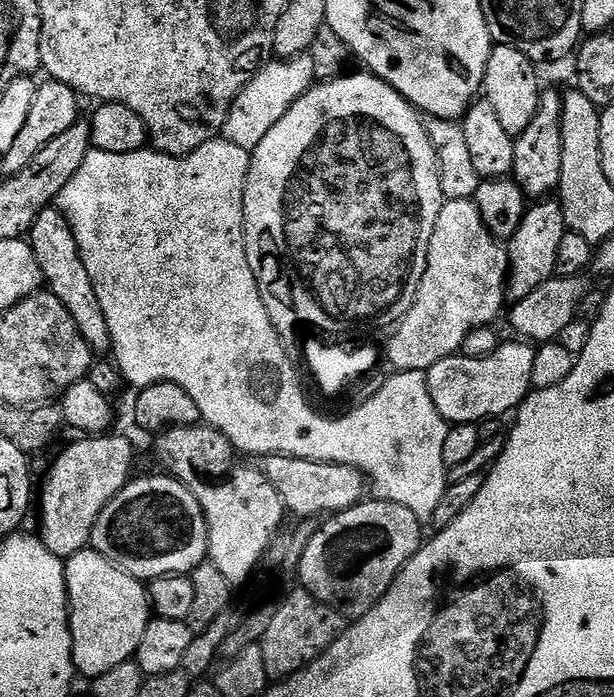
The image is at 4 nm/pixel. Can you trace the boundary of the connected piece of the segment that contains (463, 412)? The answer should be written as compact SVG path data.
M524 340L505 341L501 343L498 350L492 355L488 355L482 360L476 360L463 354L447 356L434 366L428 368L425 373L427 378L427 389L430 398L437 406L438 412L442 414L449 424L480 424L485 420L502 418L503 415L515 411L527 395L529 395L534 368L534 358L536 357L535 347Z

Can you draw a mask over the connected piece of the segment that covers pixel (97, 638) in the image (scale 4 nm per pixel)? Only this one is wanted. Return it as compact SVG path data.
M94 550L64 560L64 581L68 587L68 626L72 630L75 671L80 676L95 678L106 674L106 670L114 670L114 666L129 663L150 619L145 585Z

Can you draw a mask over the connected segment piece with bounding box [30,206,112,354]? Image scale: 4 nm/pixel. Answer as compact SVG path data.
M49 206L42 210L42 214L38 214L30 233L30 243L34 250L34 258L38 258L38 266L44 275L47 291L53 292L58 302L62 302L62 306L70 310L70 318L74 318L78 334L86 338L94 354L111 353L112 339L110 326L106 326L106 313L102 310L102 302L98 302L98 294L94 294L94 282L90 282L86 262L82 262L74 230L70 230L70 222L60 213L59 208Z

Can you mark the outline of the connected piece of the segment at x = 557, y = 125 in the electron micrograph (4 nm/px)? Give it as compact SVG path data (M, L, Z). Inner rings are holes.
M545 87L540 94L538 114L534 114L530 126L515 137L514 166L511 175L516 184L524 191L525 197L539 202L551 197L560 187L562 178L562 102L563 95Z

